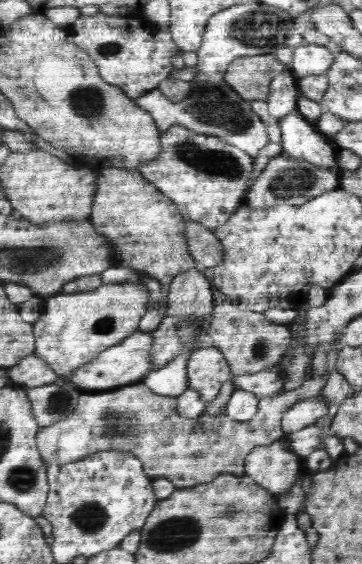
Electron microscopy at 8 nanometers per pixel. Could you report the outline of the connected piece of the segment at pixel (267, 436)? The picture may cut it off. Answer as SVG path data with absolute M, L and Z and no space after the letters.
M341 346L327 354L327 373L307 378L300 388L284 391L282 395L260 398L256 414L247 421L232 420L229 416L206 415L198 418L179 414L178 399L155 394L142 382L125 385L106 392L82 392L74 412L64 420L36 434L40 455L48 464L68 464L90 454L119 451L132 454L151 478L166 478L176 489L187 489L212 482L222 474L243 476L246 457L256 448L277 442L283 436L281 418L284 411L300 399L318 397L327 384L330 372L337 368Z

